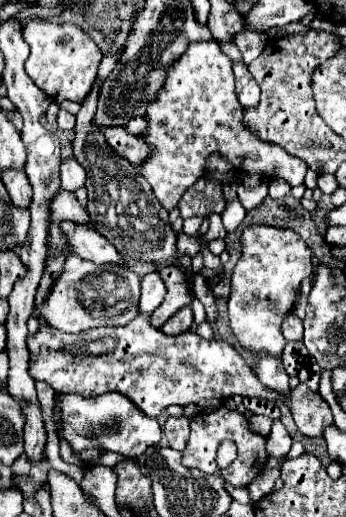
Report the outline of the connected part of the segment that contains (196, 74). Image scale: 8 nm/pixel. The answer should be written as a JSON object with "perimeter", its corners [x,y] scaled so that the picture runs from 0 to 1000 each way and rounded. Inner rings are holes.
{"perimeter":[[[613,77],[561,81],[555,89],[543,89],[543,97],[491,128],[480,162],[462,174],[457,190],[428,205],[428,221],[422,221],[428,251],[416,255],[416,271],[434,282],[445,282],[445,298],[439,306],[428,306],[428,313],[416,313],[416,321],[405,325],[405,337],[428,348],[428,356],[439,360],[451,383],[462,387],[474,402],[497,406],[503,398],[514,398],[526,375],[549,368],[561,352],[584,340],[595,302],[613,294],[647,298],[647,306],[659,306],[659,313],[671,313],[676,325],[699,325],[723,337],[746,333],[780,344],[821,344],[838,360],[867,360],[879,352],[890,317],[832,298],[815,282],[757,271],[746,259],[717,251],[699,228],[705,228],[705,209],[682,190],[679,151],[665,112],[636,97],[630,81],[613,81]]]}

